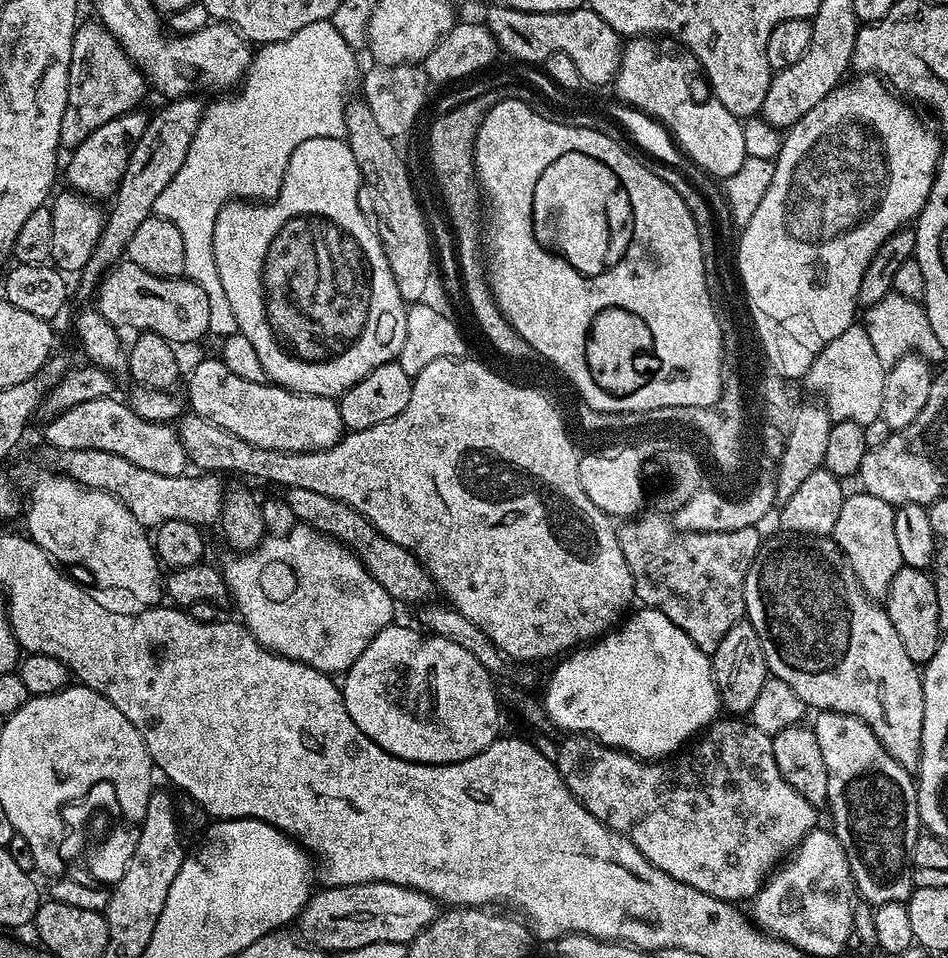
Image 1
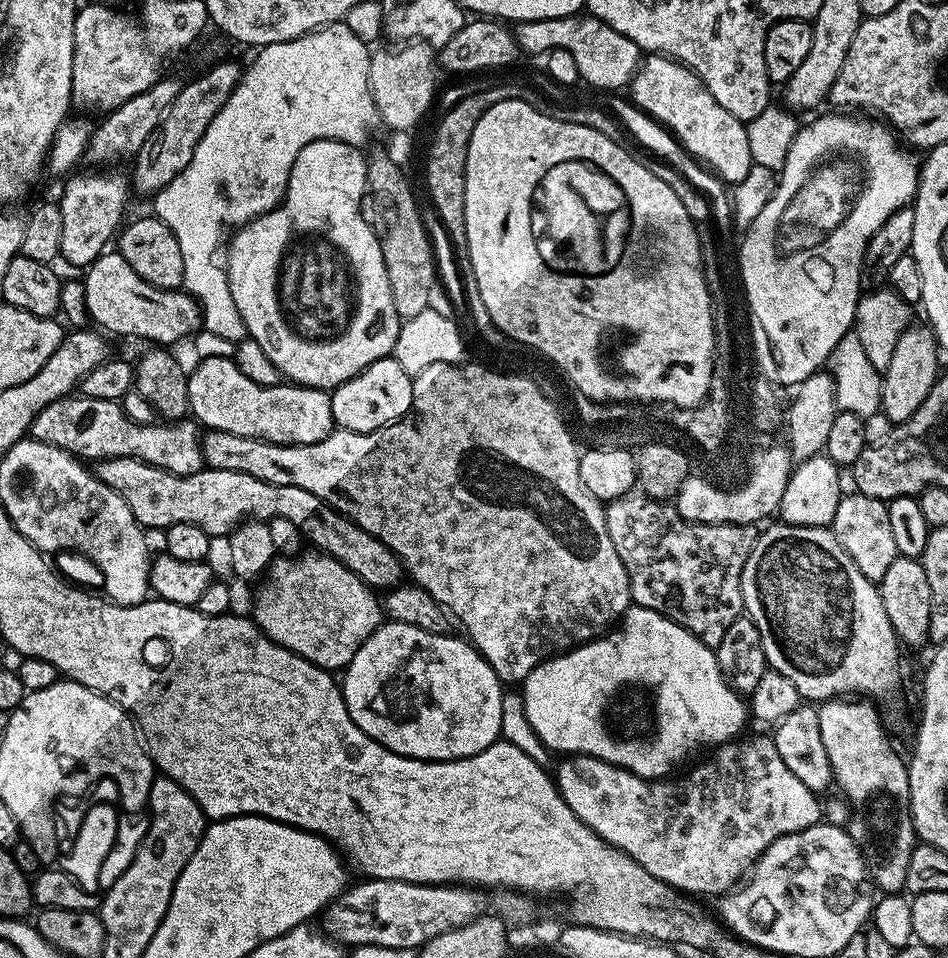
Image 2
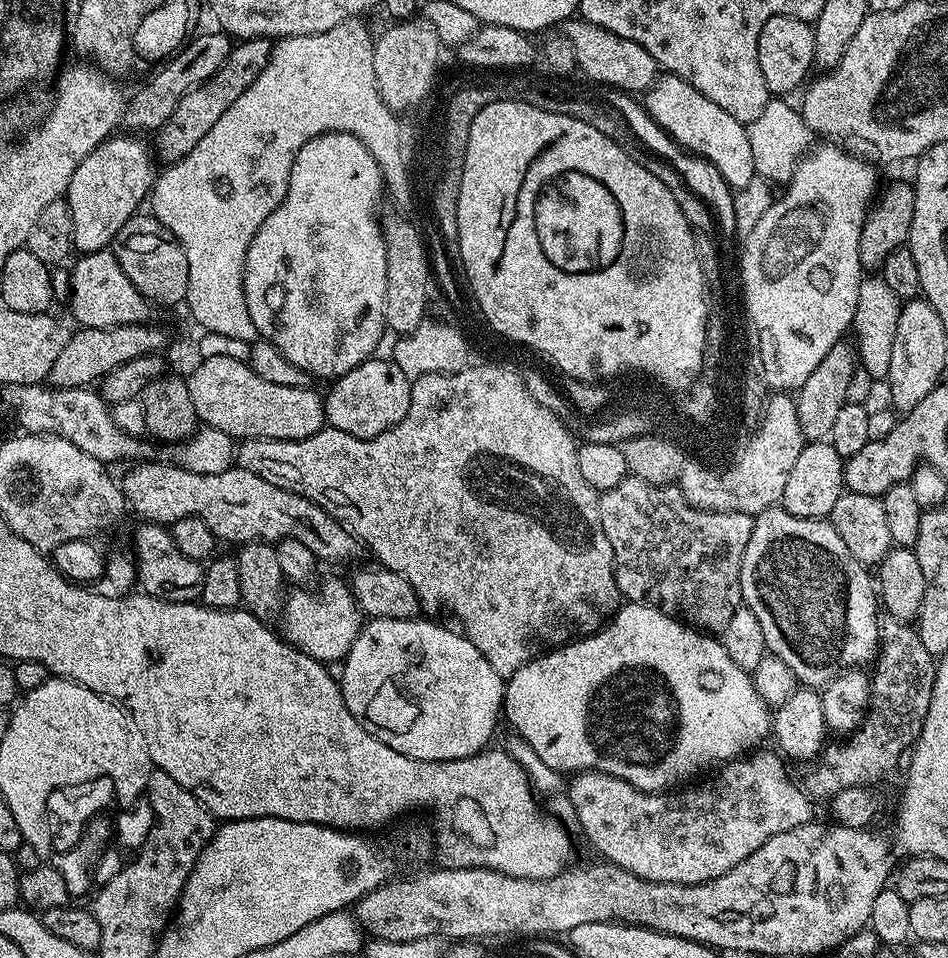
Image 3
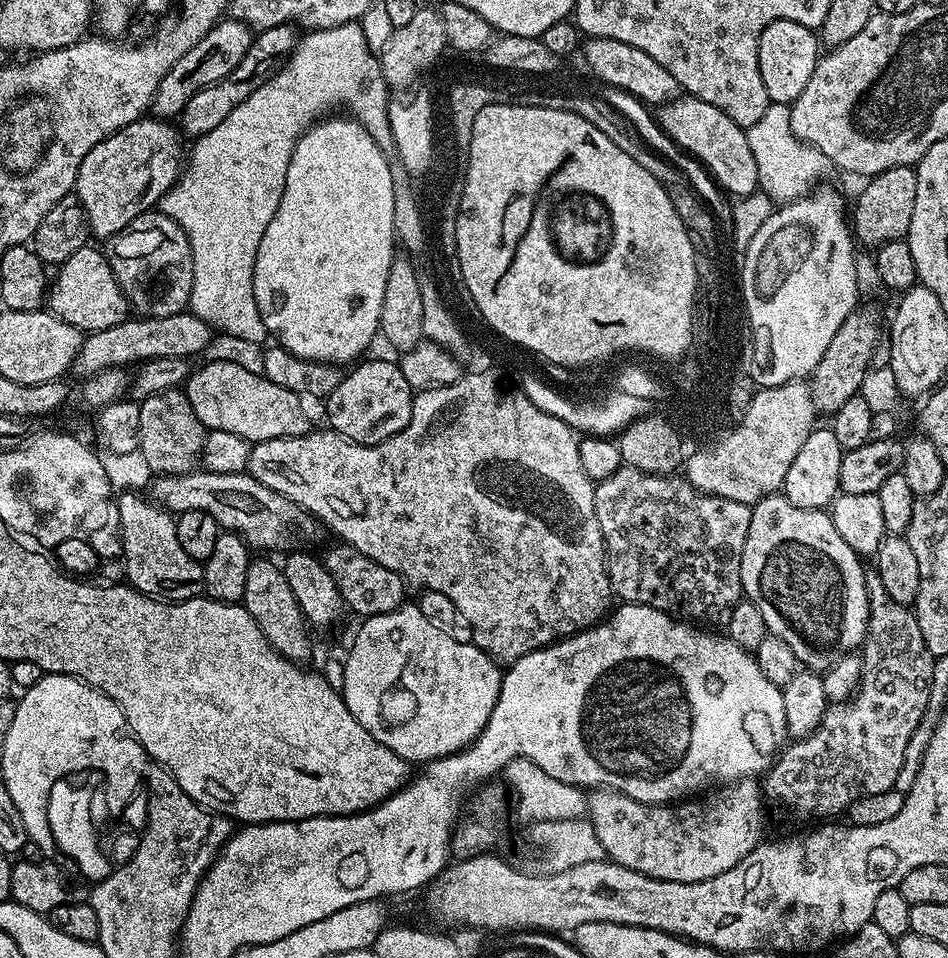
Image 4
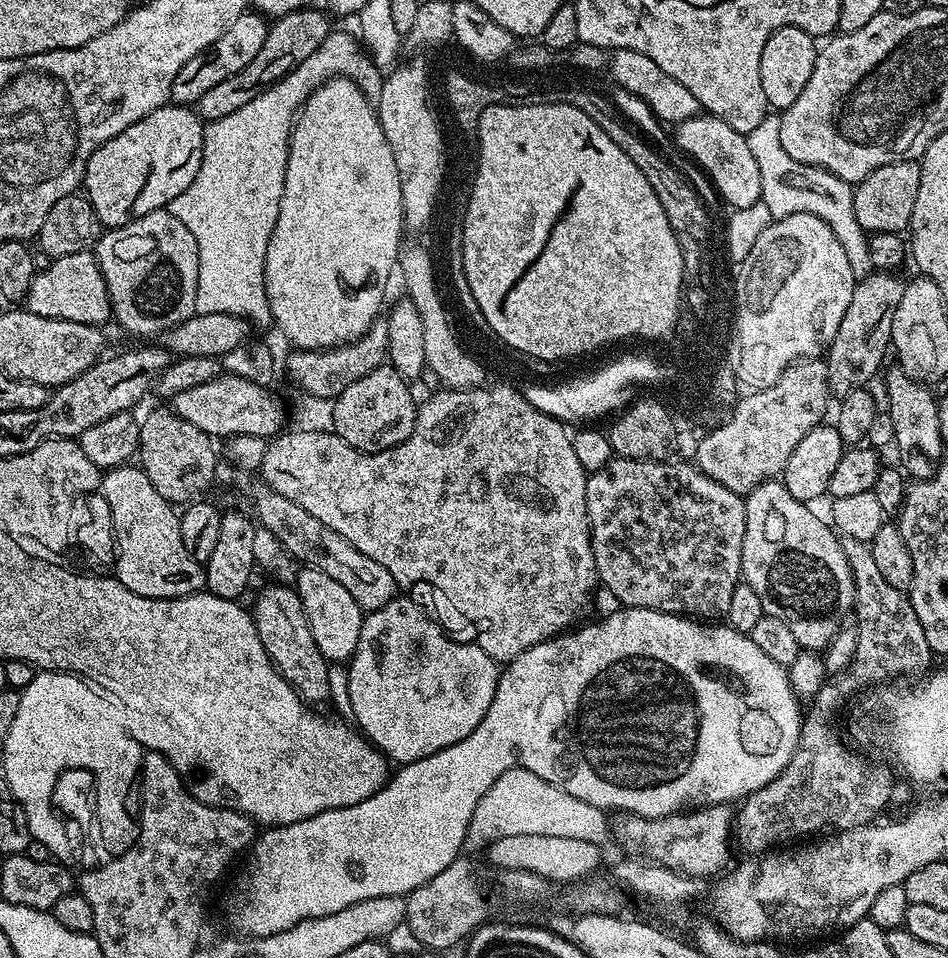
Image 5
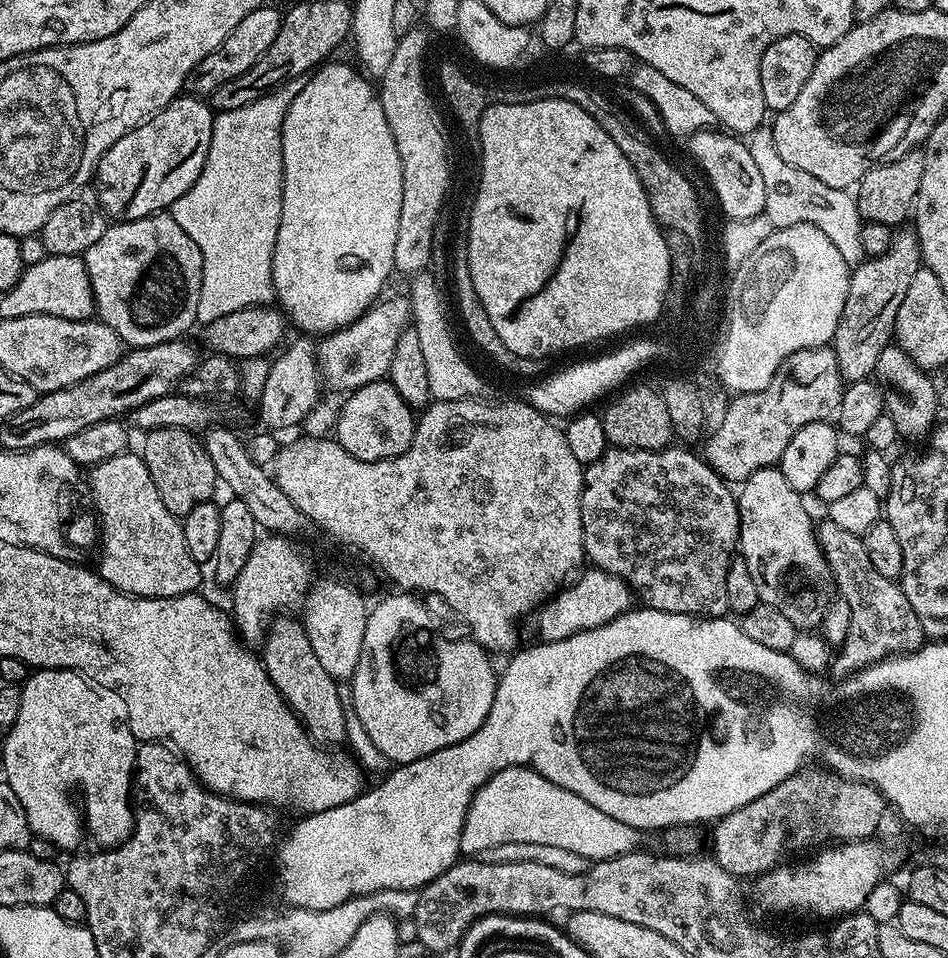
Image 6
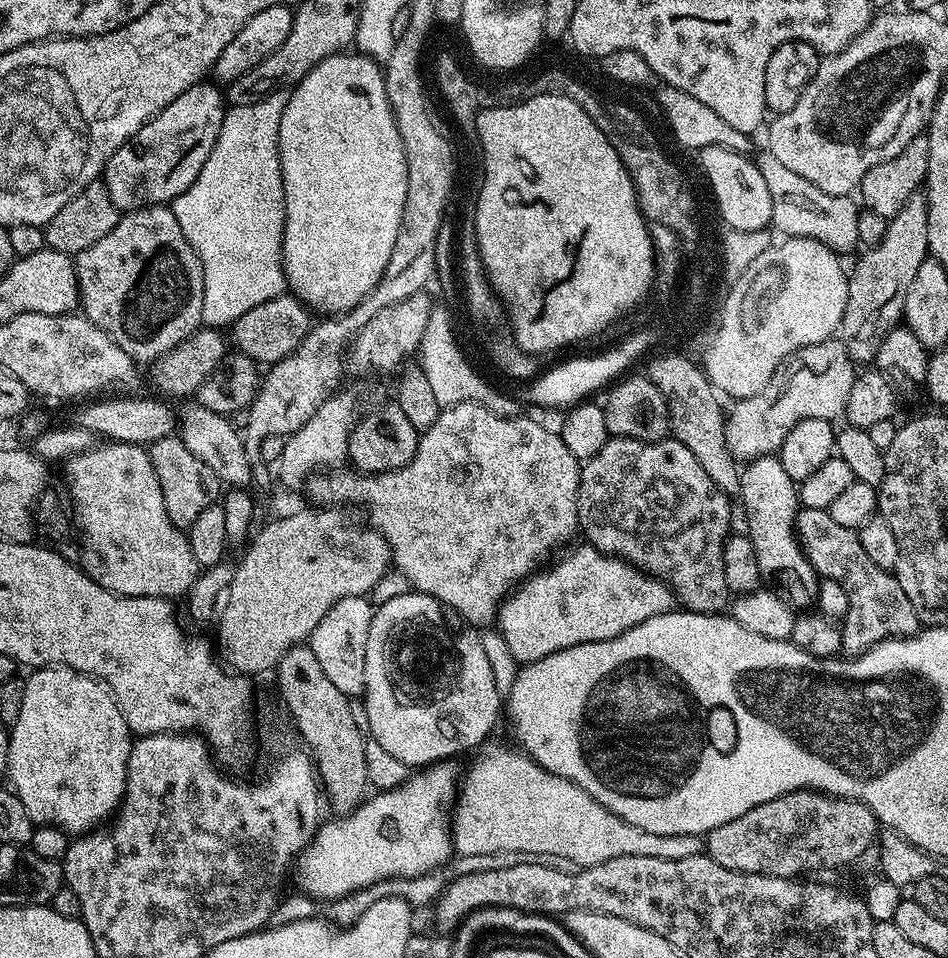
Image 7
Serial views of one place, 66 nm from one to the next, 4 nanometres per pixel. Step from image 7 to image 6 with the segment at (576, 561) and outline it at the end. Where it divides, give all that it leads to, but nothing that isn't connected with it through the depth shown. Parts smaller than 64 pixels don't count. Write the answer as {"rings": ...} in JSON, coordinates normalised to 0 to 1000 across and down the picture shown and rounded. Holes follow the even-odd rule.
{"rings":[[[621,592],[613,596],[598,612],[591,615],[564,644],[569,667],[577,670],[601,666],[605,662],[631,656],[664,638],[669,630],[669,619],[656,603],[633,593]]]}

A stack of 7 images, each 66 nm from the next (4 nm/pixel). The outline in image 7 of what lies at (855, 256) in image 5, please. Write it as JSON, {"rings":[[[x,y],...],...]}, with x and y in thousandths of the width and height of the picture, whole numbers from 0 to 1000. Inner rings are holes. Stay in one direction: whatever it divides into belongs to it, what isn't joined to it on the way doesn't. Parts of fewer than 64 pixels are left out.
{"rings":[[[806,157],[800,163],[802,181],[812,197],[812,219],[814,220],[813,237],[824,247],[853,246],[857,251],[866,251],[869,256],[883,265],[902,264],[907,249],[905,248],[905,223],[907,217],[899,205],[881,205],[871,203],[871,198],[863,198],[859,190],[850,190],[850,186],[838,182],[838,177],[825,173],[821,165]]]}

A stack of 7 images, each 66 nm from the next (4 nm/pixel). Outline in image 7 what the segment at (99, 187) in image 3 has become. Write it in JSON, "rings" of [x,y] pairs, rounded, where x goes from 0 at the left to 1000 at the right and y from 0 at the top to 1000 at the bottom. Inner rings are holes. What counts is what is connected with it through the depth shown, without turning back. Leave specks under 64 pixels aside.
{"rings":[[[219,87],[206,88],[188,98],[179,111],[152,128],[111,169],[108,190],[116,203],[116,211],[120,211],[128,223],[186,209],[209,186],[213,173],[217,173],[217,165],[222,165],[222,157],[230,148],[230,136],[234,136],[238,116],[237,97],[227,87]]]}

